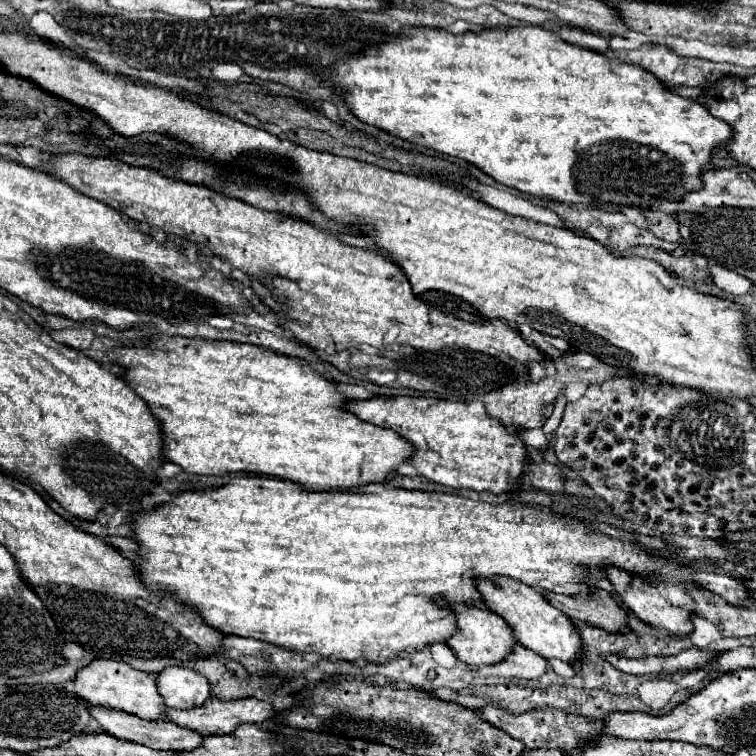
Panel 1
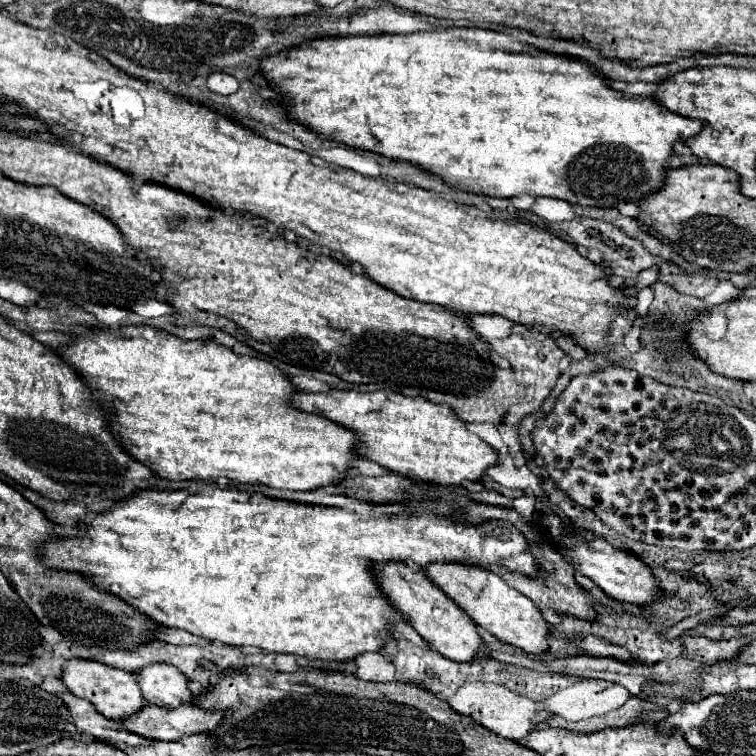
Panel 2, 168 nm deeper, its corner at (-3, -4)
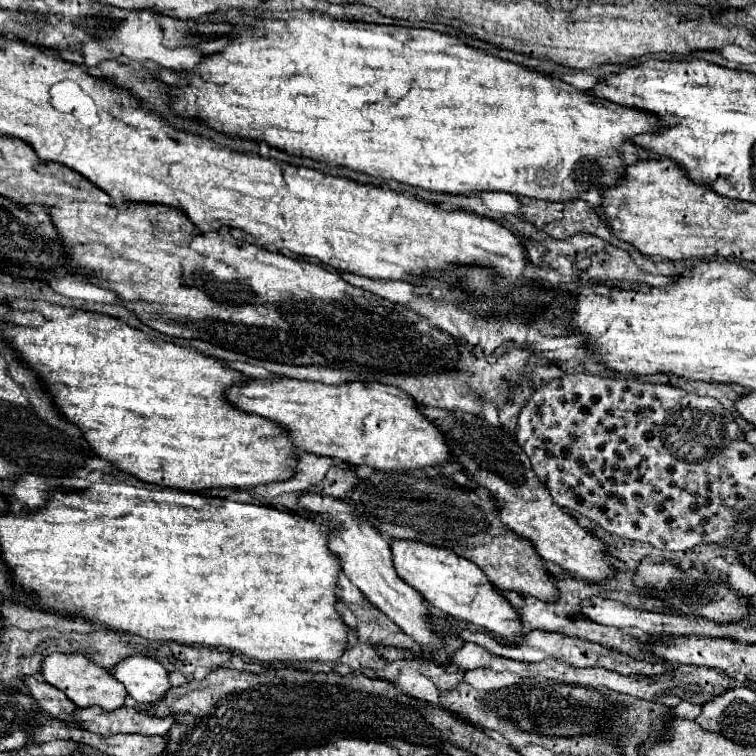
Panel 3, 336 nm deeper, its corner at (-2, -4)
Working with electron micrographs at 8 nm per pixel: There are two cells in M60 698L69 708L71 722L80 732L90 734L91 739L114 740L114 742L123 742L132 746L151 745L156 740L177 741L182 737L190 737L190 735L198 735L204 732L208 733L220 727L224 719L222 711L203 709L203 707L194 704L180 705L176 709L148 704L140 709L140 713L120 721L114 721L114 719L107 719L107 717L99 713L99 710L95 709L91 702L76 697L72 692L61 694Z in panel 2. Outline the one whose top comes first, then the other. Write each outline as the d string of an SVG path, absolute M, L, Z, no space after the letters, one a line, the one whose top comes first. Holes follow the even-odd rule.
M72 692L61 694L60 698L71 712L71 722L80 732L90 734L91 739L114 740L132 746L151 745L156 741L124 729L120 721L107 719L91 702L76 697Z
M148 704L140 709L140 713L120 720L124 729L130 730L139 736L152 737L160 741L177 741L182 737L208 733L220 727L223 722L224 713L217 710L203 709L199 705L187 704L180 705L176 709L167 709L166 707L156 707Z

